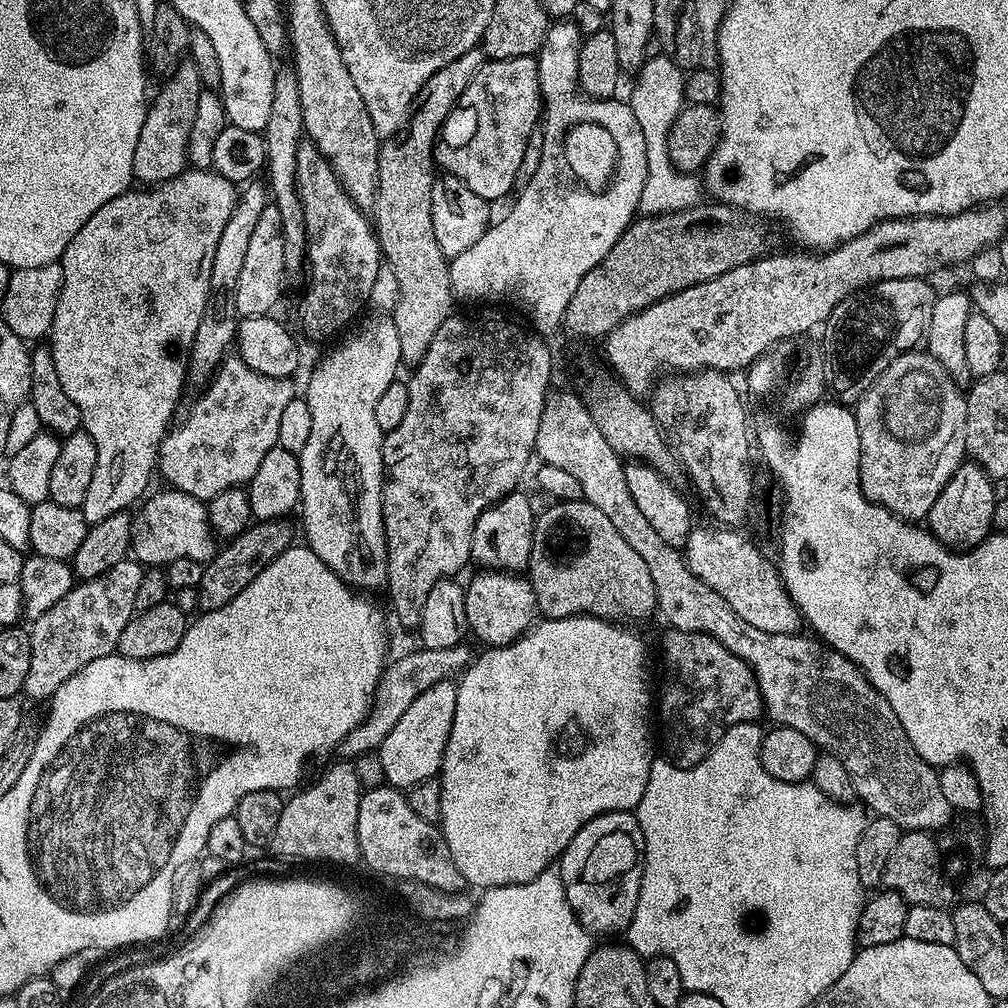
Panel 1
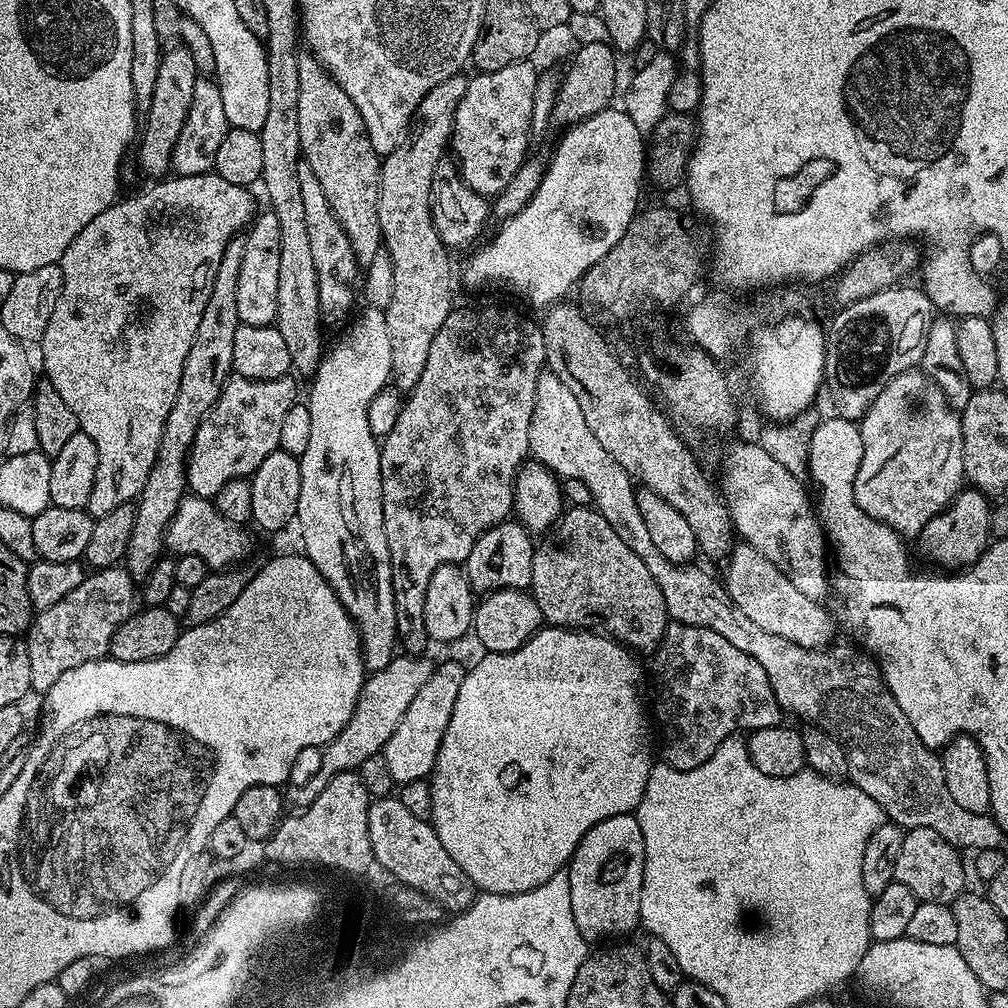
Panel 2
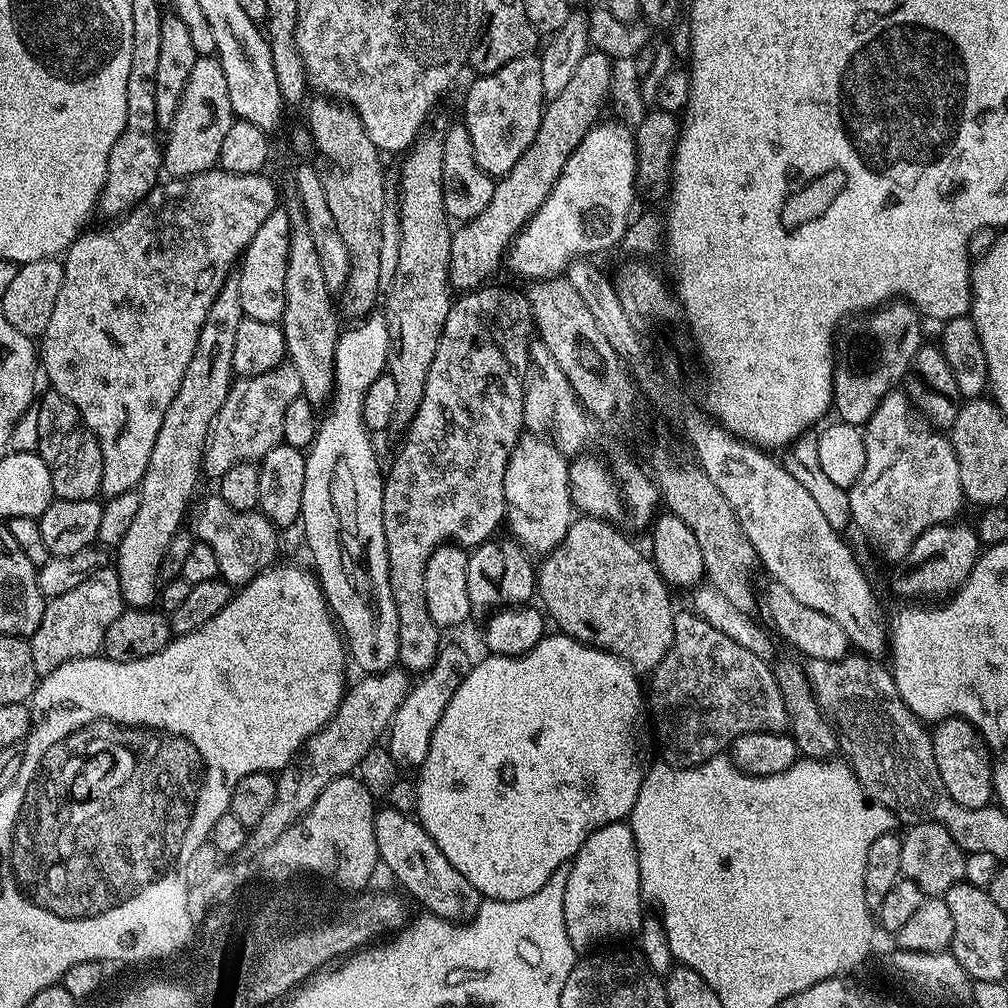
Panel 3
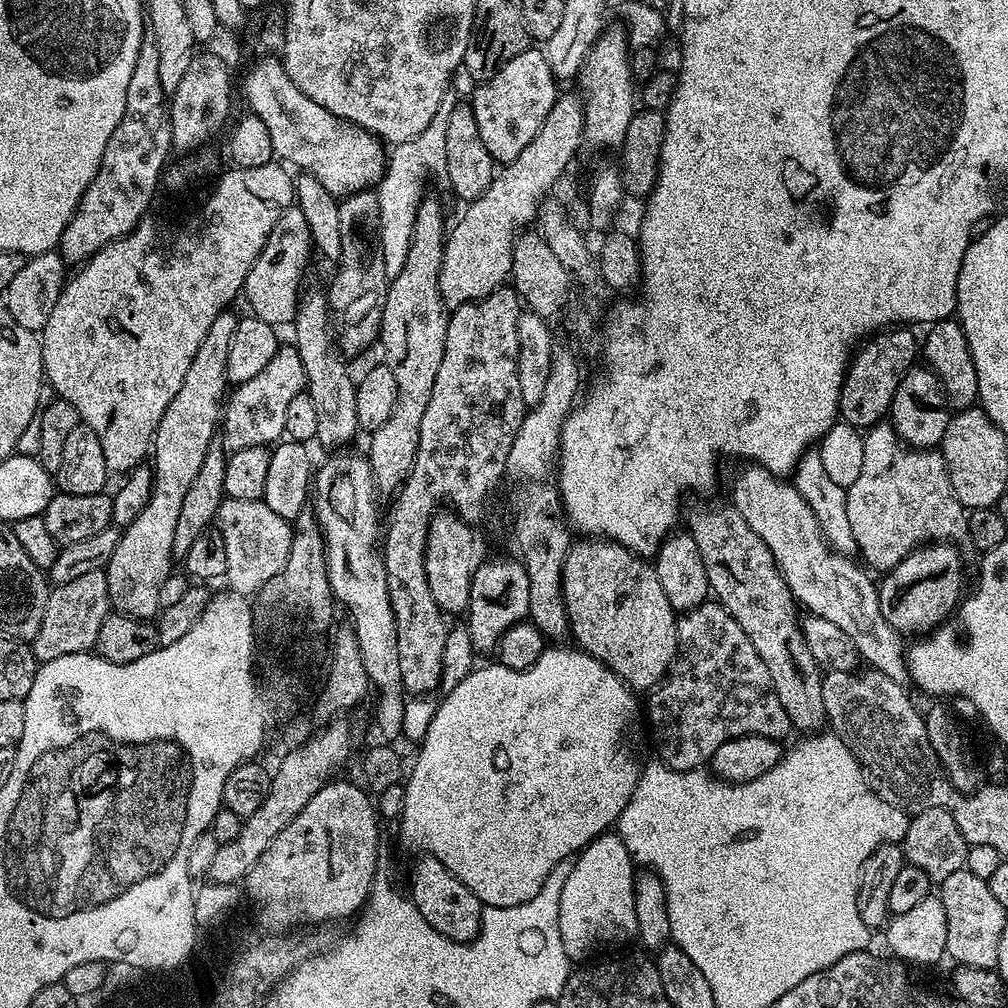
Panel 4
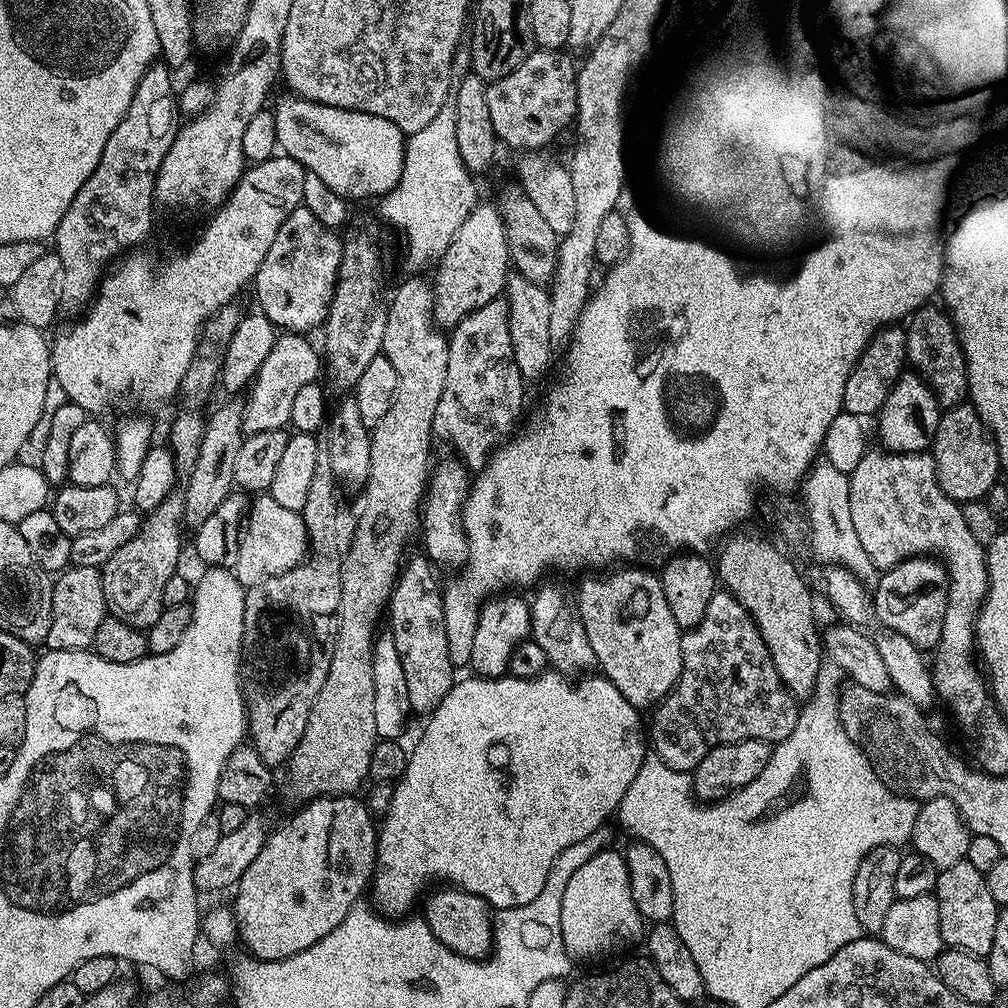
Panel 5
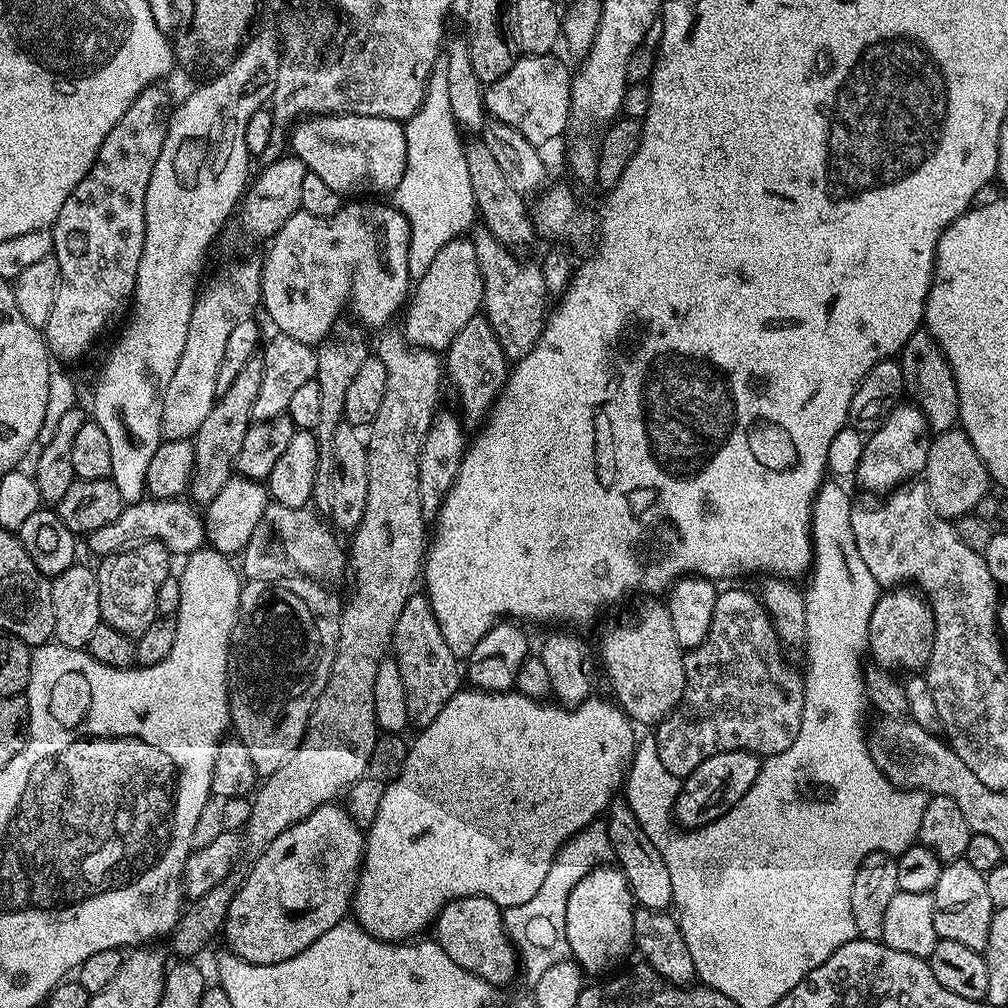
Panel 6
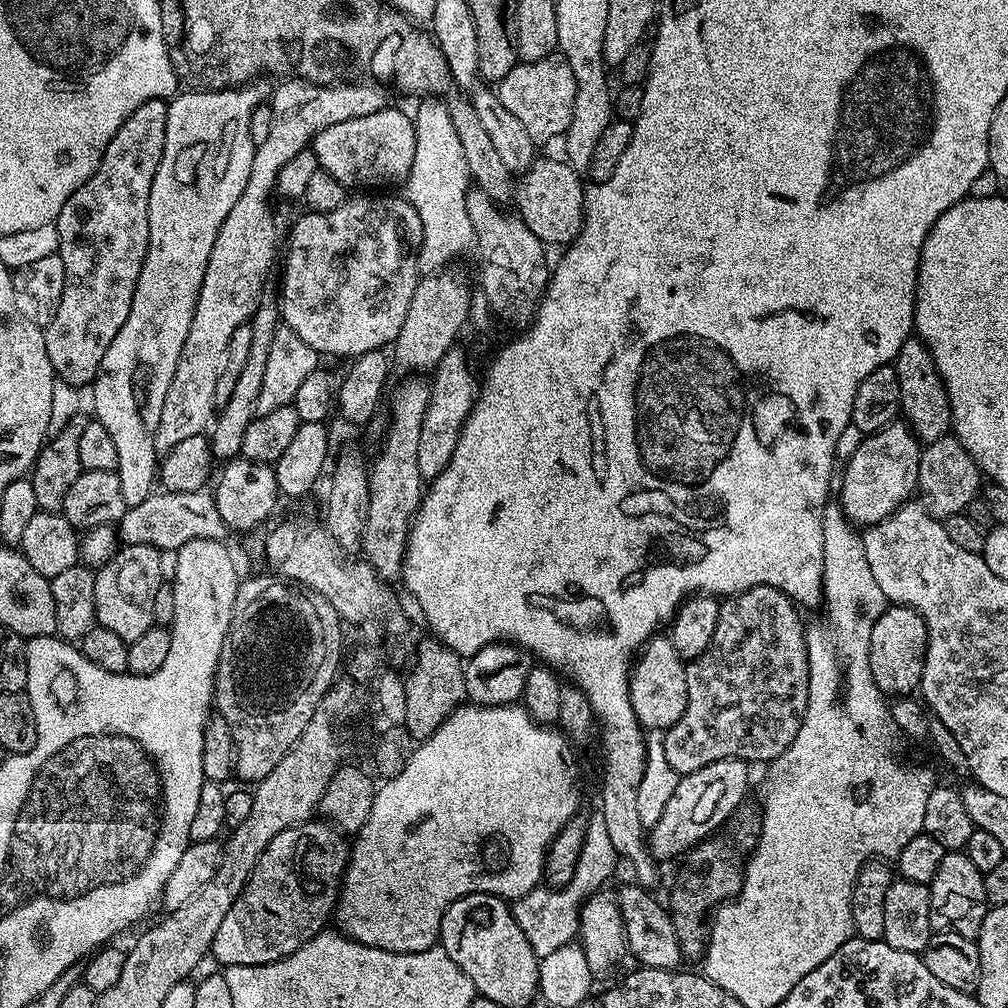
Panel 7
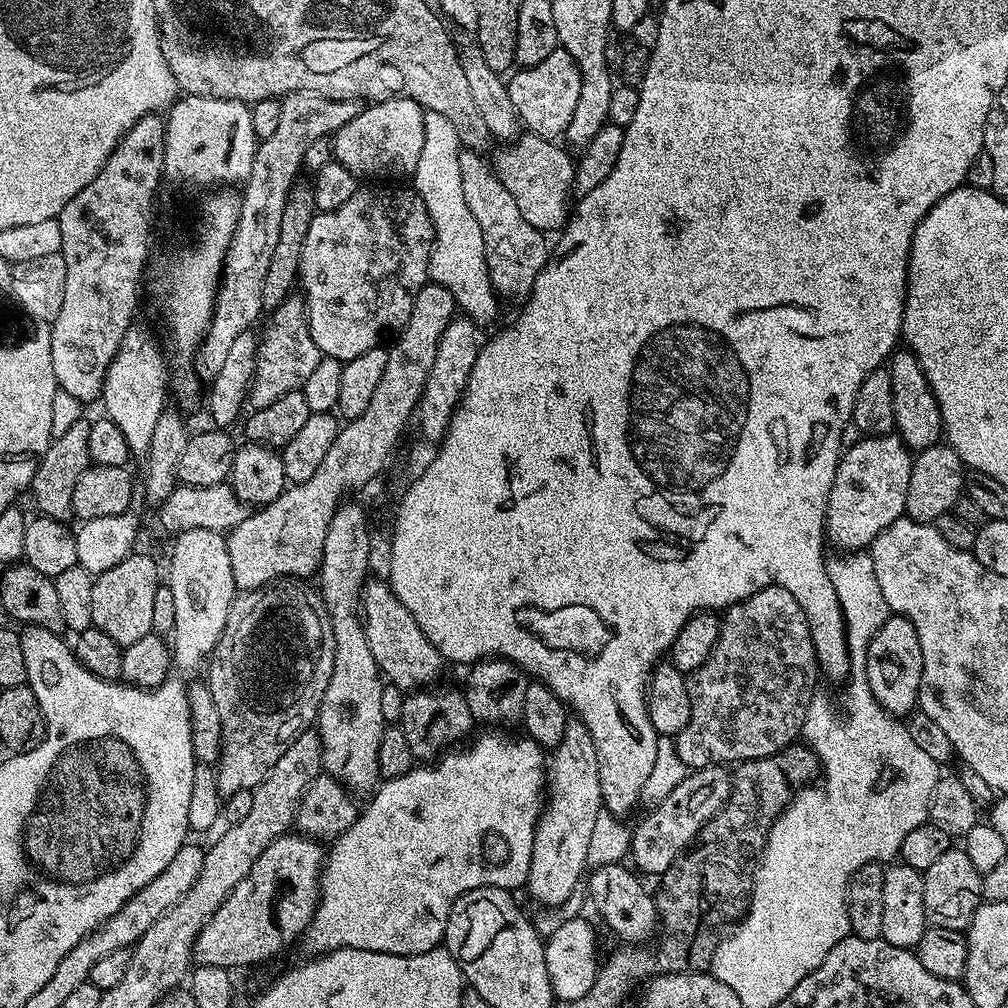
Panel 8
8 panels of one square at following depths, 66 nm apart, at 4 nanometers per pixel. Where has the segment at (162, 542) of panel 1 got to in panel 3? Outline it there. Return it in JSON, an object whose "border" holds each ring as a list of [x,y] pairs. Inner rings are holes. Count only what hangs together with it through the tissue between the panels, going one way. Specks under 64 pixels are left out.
{"border":[[[212,494],[200,504],[196,512],[194,536],[199,543],[214,550],[220,567],[219,575],[229,586],[243,586],[252,581],[259,572],[273,563],[276,556],[276,535],[278,529],[263,512],[234,510],[219,495]]]}

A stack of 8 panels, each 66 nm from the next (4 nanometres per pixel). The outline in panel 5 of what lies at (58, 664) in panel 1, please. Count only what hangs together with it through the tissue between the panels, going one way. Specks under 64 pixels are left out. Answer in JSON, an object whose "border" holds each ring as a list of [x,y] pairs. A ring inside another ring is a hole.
{"border":[[[69,566],[55,577],[52,586],[52,617],[46,641],[51,650],[91,649],[94,634],[107,613],[100,568]]]}

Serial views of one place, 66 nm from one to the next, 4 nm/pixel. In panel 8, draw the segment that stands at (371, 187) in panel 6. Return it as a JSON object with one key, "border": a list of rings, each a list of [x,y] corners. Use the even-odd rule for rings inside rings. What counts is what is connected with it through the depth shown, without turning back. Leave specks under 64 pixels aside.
{"border":[[[406,96],[369,103],[331,137],[332,155],[357,178],[377,176],[380,182],[396,182],[399,176],[411,177],[422,153],[424,114],[425,109]]]}

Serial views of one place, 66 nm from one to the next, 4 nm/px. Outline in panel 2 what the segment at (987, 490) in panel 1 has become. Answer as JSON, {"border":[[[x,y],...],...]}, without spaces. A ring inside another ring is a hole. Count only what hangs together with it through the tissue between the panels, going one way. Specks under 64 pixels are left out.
{"border":[[[965,487],[941,510],[937,516],[924,521],[918,534],[920,548],[944,570],[967,570],[980,563],[982,554],[988,548],[992,536],[992,508],[985,493]]]}

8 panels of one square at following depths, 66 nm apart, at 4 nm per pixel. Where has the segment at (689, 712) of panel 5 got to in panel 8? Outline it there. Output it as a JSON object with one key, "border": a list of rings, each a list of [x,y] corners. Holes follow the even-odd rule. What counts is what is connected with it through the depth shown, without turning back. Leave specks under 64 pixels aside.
{"border":[[[772,584],[758,590],[750,598],[729,606],[720,621],[718,642],[714,642],[710,658],[686,676],[690,694],[690,722],[686,722],[686,730],[674,737],[678,758],[685,769],[735,766],[746,760],[773,756],[797,743],[804,731],[810,702],[818,692],[816,676],[818,680],[816,647],[810,626],[802,606],[798,606],[798,598],[794,598],[790,590]]]}

